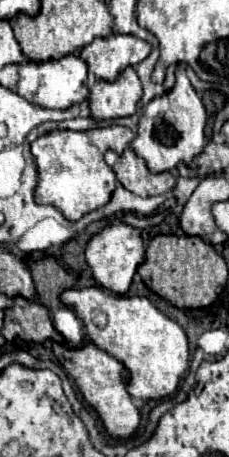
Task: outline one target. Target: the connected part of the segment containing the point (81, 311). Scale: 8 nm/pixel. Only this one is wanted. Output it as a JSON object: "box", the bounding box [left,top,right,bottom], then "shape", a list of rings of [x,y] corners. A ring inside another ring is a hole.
{"box":[60,286,190,400],"shape":[[[90,286],[64,290],[60,300],[84,322],[88,338],[124,364],[124,384],[134,398],[160,400],[178,388],[180,376],[186,372],[190,362],[188,338],[184,330],[160,310],[156,310],[148,298],[114,294],[106,288]],[[96,314],[106,316],[104,326],[96,324]]]}

